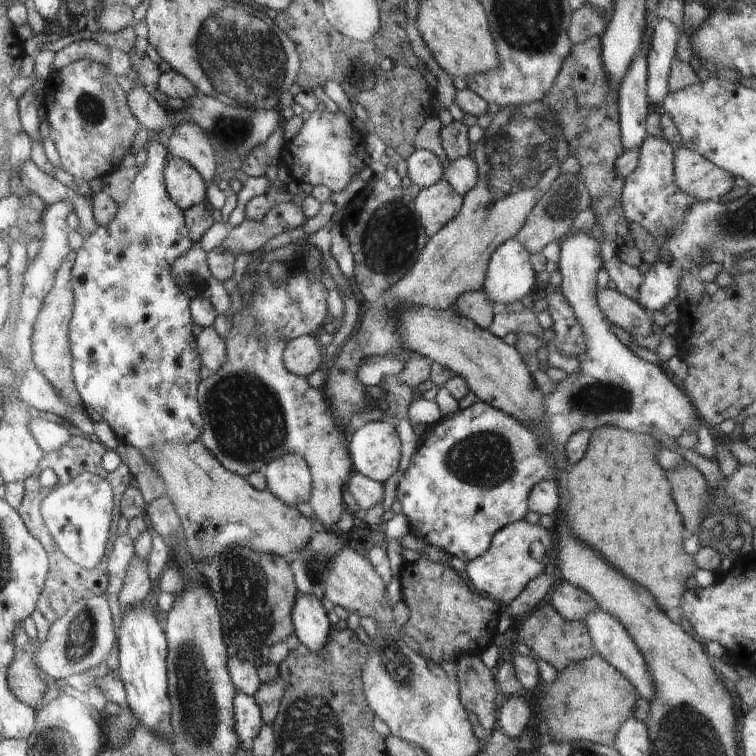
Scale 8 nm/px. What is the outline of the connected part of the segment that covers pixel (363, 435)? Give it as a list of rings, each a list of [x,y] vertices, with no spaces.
[[[375,421],[367,424],[358,423],[347,437],[347,452],[353,472],[370,478],[379,487],[397,470],[401,460],[401,441],[393,425]]]

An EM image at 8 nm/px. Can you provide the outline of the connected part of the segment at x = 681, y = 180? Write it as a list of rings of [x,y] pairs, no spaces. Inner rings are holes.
[[[678,146],[674,158],[678,187],[698,201],[717,201],[728,194],[735,178],[700,154]]]

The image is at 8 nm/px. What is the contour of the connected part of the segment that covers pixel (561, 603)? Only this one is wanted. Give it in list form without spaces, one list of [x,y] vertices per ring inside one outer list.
[[[566,580],[555,585],[550,596],[551,606],[568,621],[580,621],[598,608],[597,603],[579,587],[569,584]]]

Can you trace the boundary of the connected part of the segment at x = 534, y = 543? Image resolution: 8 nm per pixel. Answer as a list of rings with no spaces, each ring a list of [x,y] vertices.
[[[525,520],[508,524],[494,534],[490,548],[483,556],[467,564],[466,576],[476,591],[494,596],[496,602],[509,606],[529,581],[544,572],[553,548],[552,540],[550,530],[539,524],[529,524]]]

